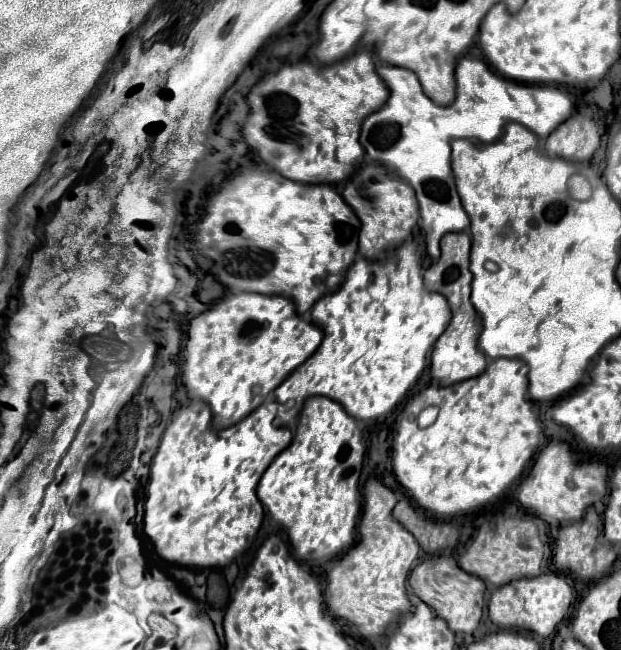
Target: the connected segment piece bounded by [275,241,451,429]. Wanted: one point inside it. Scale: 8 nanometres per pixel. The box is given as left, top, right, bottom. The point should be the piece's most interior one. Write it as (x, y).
(379, 327)

